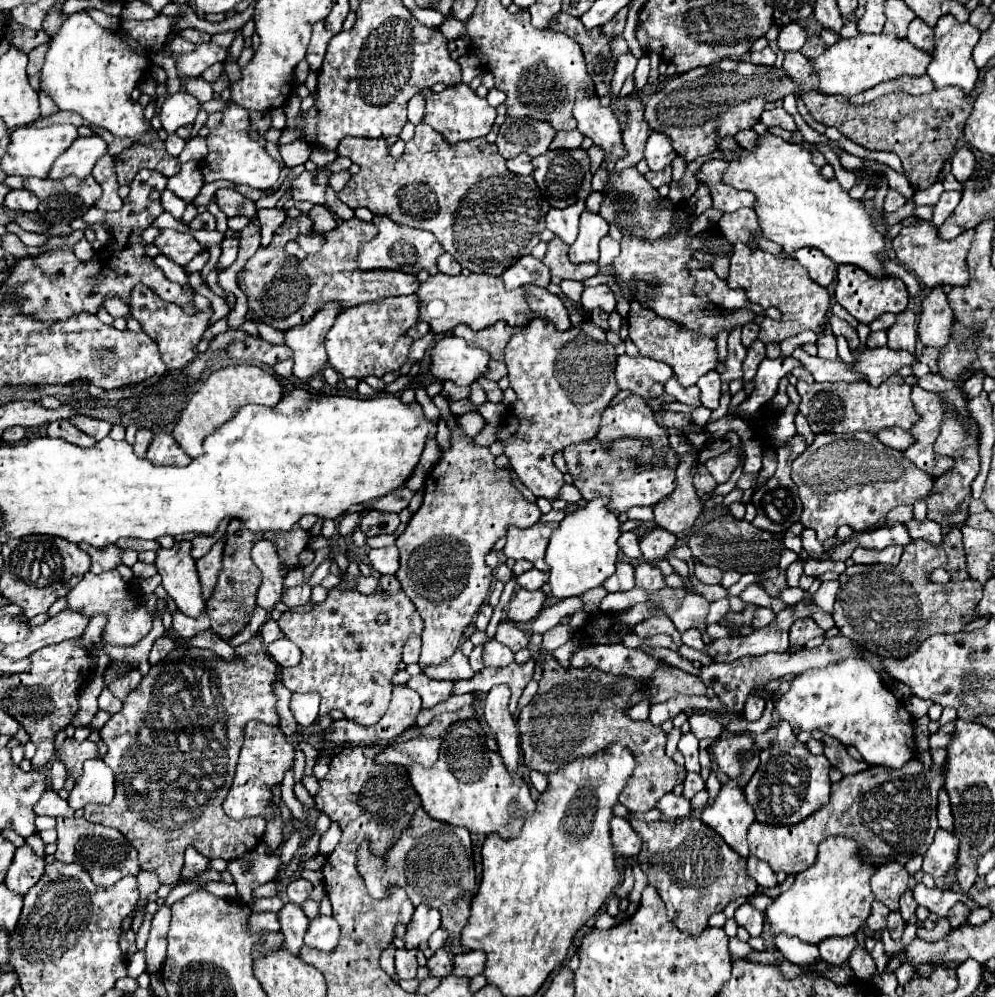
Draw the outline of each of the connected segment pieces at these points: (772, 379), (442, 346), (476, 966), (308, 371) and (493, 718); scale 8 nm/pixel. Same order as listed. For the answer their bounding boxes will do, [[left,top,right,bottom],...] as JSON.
[[735,357,801,415],[431,335,489,385],[453,951,485,977],[285,301,339,379],[483,685,521,771]]

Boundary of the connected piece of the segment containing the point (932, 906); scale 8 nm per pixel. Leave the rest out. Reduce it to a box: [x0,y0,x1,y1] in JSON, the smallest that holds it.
[913,883,977,917]

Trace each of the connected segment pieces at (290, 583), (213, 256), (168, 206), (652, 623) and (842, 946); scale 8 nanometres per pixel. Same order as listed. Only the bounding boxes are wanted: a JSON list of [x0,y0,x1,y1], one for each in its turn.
[[284,567,305,588],[200,245,221,279],[161,189,185,219],[633,616,683,647],[819,935,857,965]]

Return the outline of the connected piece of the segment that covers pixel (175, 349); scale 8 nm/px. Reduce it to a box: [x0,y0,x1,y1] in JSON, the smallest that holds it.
[131,289,213,371]

